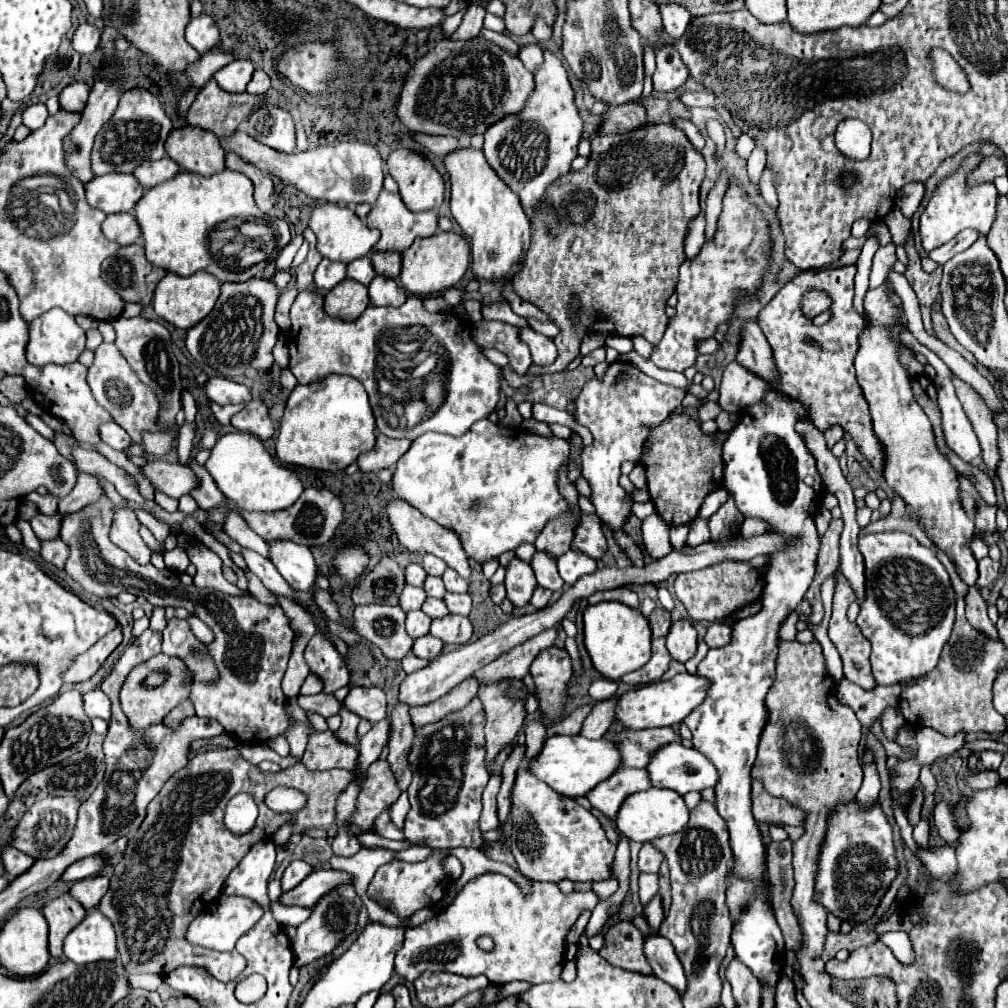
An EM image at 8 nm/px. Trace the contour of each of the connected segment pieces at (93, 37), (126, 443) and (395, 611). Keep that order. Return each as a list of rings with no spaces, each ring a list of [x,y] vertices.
[[[88,22],[80,24],[72,36],[72,48],[78,54],[92,54],[100,44],[100,30]]]
[[[108,422],[108,424],[102,424],[100,426],[100,436],[102,440],[110,446],[110,448],[116,448],[120,452],[124,452],[126,448],[130,448],[130,436],[126,434],[126,430],[122,430],[116,422]]]
[[[356,606],[354,628],[390,660],[402,660],[412,650],[412,638],[404,630],[404,610],[398,606]]]

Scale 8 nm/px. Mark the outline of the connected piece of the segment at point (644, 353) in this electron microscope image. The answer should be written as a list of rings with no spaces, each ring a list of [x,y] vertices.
[[[634,336],[632,342],[634,342],[634,350],[636,350],[644,360],[650,360],[650,350],[652,350],[654,346],[652,346],[650,342],[646,342],[642,336]]]

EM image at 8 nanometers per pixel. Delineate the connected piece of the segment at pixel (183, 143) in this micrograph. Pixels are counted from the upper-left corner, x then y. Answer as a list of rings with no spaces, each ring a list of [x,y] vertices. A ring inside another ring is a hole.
[[[196,126],[172,130],[166,138],[166,154],[186,172],[212,176],[224,168],[224,152],[212,132]]]

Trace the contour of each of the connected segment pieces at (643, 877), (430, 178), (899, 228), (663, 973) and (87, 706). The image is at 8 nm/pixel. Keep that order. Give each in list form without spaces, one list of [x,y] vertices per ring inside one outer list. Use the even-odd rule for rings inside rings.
[[[640,874],[640,900],[642,906],[652,900],[658,892],[658,874]]]
[[[394,150],[386,160],[388,174],[398,182],[404,204],[414,212],[438,210],[444,200],[444,178],[418,152]]]
[[[892,208],[886,218],[884,218],[884,224],[888,226],[890,234],[892,234],[892,242],[894,244],[904,244],[904,240],[907,240],[908,234],[911,232],[911,219],[904,218],[900,208]]]
[[[656,930],[644,936],[644,954],[648,964],[654,970],[654,976],[674,986],[678,992],[686,988],[686,976],[678,956],[674,954],[674,946],[668,938],[662,938]]]
[[[100,688],[84,694],[84,710],[90,718],[102,718],[110,722],[110,700]]]

